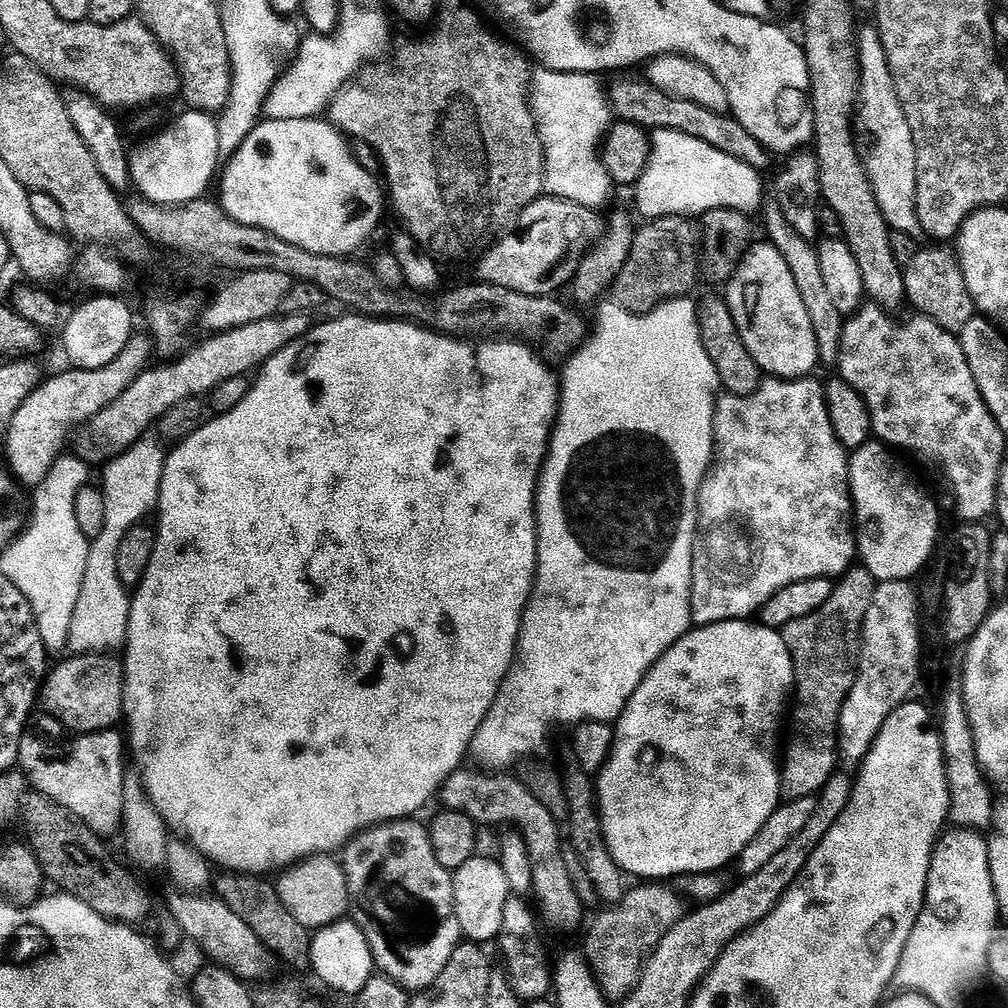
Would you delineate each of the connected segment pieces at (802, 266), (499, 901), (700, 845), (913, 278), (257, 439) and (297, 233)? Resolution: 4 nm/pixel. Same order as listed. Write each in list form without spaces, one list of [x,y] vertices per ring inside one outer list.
[[[772,206],[764,216],[764,224],[768,227],[767,239],[786,258],[786,266],[790,266],[790,274],[794,274],[794,283],[798,286],[802,302],[806,305],[806,311],[810,314],[810,323],[814,325],[814,338],[818,338],[818,354],[820,364],[835,365],[840,359],[840,339],[844,333],[846,318],[838,314],[834,307],[834,301],[826,290],[826,281],[822,278],[822,270],[818,266],[818,254],[813,245],[808,245],[803,240],[801,233],[789,224],[784,213],[779,208]]]
[[[483,854],[472,856],[470,862],[455,869],[452,889],[460,931],[469,941],[484,946],[487,945],[487,940],[494,939],[496,935],[499,937],[503,933],[506,913],[510,908],[510,893],[506,882],[506,870],[502,870],[499,859],[492,857],[491,860]]]
[[[727,620],[726,622],[718,622],[717,624],[705,624],[703,626],[693,627],[686,633],[661,660],[659,660],[646,675],[644,681],[638,686],[638,690],[634,690],[634,694],[630,698],[630,702],[626,706],[626,710],[620,716],[620,719],[615,721],[614,731],[616,737],[612,743],[612,753],[608,756],[608,760],[604,763],[604,767],[598,773],[598,779],[595,781],[595,795],[598,797],[598,813],[600,819],[600,828],[603,832],[605,844],[610,850],[610,854],[614,858],[614,862],[618,862],[618,866],[629,877],[641,876],[641,881],[644,882],[668,882],[671,876],[688,876],[687,878],[695,878],[702,875],[703,872],[720,872],[728,863],[739,861],[741,854],[746,850],[746,846],[750,842],[754,842],[754,834],[758,834],[758,830],[762,830],[762,826],[766,826],[766,818],[770,818],[770,814],[774,814],[774,810],[780,807],[782,797],[780,794],[780,770],[782,767],[781,761],[778,759],[778,748],[776,752],[776,743],[781,743],[782,732],[780,736],[780,719],[785,719],[786,708],[784,712],[784,703],[789,703],[790,693],[793,691],[796,683],[796,671],[792,665],[790,658],[790,650],[786,646],[783,635],[777,629],[765,628],[759,622],[749,622],[748,620]]]
[[[928,246],[925,250],[918,250],[908,264],[903,265],[904,281],[906,282],[907,303],[913,304],[917,308],[919,315],[925,320],[933,320],[938,326],[942,326],[948,332],[959,333],[966,322],[970,322],[972,317],[977,315],[976,304],[970,298],[970,290],[966,290],[966,280],[962,278],[960,261],[956,259],[951,251],[948,252],[944,246]]]
[[[344,314],[344,315],[348,315],[348,316],[344,316],[344,317],[342,317],[342,318],[341,318],[341,320],[332,320],[332,321],[330,321],[330,322],[329,322],[329,324],[320,324],[320,325],[318,325],[318,326],[317,326],[317,328],[316,328],[316,325],[315,325],[315,327],[313,327],[313,328],[312,328],[312,329],[311,329],[311,330],[310,330],[310,331],[308,331],[308,332],[307,332],[307,334],[306,334],[306,335],[305,335],[305,336],[301,336],[301,337],[300,337],[300,339],[299,339],[299,340],[296,340],[296,341],[295,341],[295,342],[293,342],[293,343],[292,343],[292,344],[288,344],[288,345],[286,345],[286,347],[285,347],[285,348],[283,348],[283,350],[282,350],[282,351],[280,351],[280,352],[279,352],[279,353],[278,353],[278,354],[274,354],[274,358],[270,358],[270,359],[269,359],[269,360],[268,360],[268,361],[266,361],[266,362],[265,362],[265,363],[264,363],[264,367],[263,367],[263,368],[261,368],[261,369],[259,369],[259,372],[258,372],[258,375],[257,375],[257,376],[256,376],[256,377],[255,377],[255,379],[256,379],[256,378],[257,378],[257,380],[254,380],[254,383],[253,383],[253,384],[252,384],[252,385],[251,385],[251,387],[249,387],[249,390],[248,390],[248,393],[247,393],[247,394],[246,394],[246,398],[242,398],[242,402],[238,402],[238,406],[234,406],[234,410],[230,410],[230,411],[229,411],[229,412],[226,412],[226,413],[223,413],[223,414],[220,414],[220,415],[217,415],[217,416],[216,416],[216,417],[215,417],[215,418],[212,418],[212,419],[216,419],[216,420],[212,420],[212,421],[210,421],[210,422],[209,422],[209,424],[204,424],[204,425],[202,425],[202,426],[201,426],[201,428],[200,428],[200,429],[198,429],[198,430],[197,430],[197,432],[196,432],[196,433],[194,433],[194,434],[193,434],[193,436],[188,436],[188,437],[186,437],[186,438],[185,438],[185,440],[184,440],[184,441],[182,441],[182,442],[181,442],[181,444],[180,444],[180,445],[178,445],[178,446],[177,446],[177,448],[176,448],[176,449],[174,449],[174,450],[173,450],[173,452],[171,452],[171,451],[169,451],[169,452],[168,452],[168,453],[167,453],[167,456],[166,456],[166,459],[165,459],[165,461],[164,461],[164,473],[163,473],[163,474],[162,474],[162,486],[161,486],[161,487],[160,487],[160,503],[159,503],[159,505],[158,505],[158,517],[159,517],[159,516],[160,516],[160,525],[158,525],[158,526],[157,526],[157,525],[155,525],[155,528],[154,528],[154,531],[155,531],[155,534],[156,534],[156,545],[155,545],[155,546],[154,546],[154,554],[153,554],[153,555],[152,555],[152,557],[151,557],[151,558],[150,558],[150,566],[149,566],[149,567],[148,567],[148,569],[147,569],[147,570],[146,570],[146,574],[145,574],[145,575],[144,575],[144,577],[143,577],[143,578],[142,578],[142,582],[141,582],[141,583],[140,583],[140,586],[139,586],[139,588],[137,588],[137,589],[135,589],[135,592],[134,592],[134,595],[133,595],[133,596],[132,596],[132,597],[131,597],[131,601],[132,601],[132,607],[133,607],[133,608],[132,608],[132,609],[131,609],[131,610],[130,610],[130,622],[129,622],[129,623],[128,623],[128,638],[127,638],[127,641],[126,641],[126,643],[125,643],[125,645],[124,645],[124,647],[123,647],[123,649],[122,649],[122,663],[123,663],[123,666],[124,666],[124,711],[123,711],[123,713],[122,713],[122,720],[123,720],[123,723],[124,723],[124,724],[125,724],[125,725],[126,725],[126,724],[127,724],[127,723],[128,723],[128,732],[127,732],[127,731],[126,731],[126,744],[127,744],[127,747],[128,747],[128,748],[129,748],[129,749],[130,749],[130,760],[131,760],[131,763],[132,763],[132,760],[133,760],[133,762],[134,762],[134,763],[136,763],[136,768],[137,768],[137,769],[136,769],[136,768],[135,768],[135,771],[136,771],[136,772],[137,772],[137,773],[138,773],[138,775],[139,775],[139,778],[140,778],[140,781],[141,781],[141,783],[142,783],[142,784],[143,784],[143,786],[144,786],[144,790],[145,790],[145,793],[146,793],[146,795],[147,795],[147,796],[148,796],[148,798],[149,798],[149,800],[150,800],[150,802],[151,802],[151,803],[152,803],[152,805],[153,805],[153,806],[154,806],[154,810],[156,810],[156,811],[157,811],[157,812],[158,812],[158,814],[159,814],[159,815],[160,815],[160,816],[161,816],[161,818],[162,818],[162,819],[163,819],[163,820],[164,820],[164,822],[165,822],[165,824],[166,824],[166,825],[167,825],[167,827],[168,827],[168,828],[169,828],[169,829],[171,829],[171,831],[172,831],[172,832],[173,832],[173,833],[174,833],[174,831],[176,831],[176,832],[177,832],[177,834],[178,834],[178,835],[180,835],[180,836],[177,836],[177,837],[179,837],[179,839],[180,839],[180,840],[181,840],[181,841],[184,841],[184,842],[187,842],[187,843],[188,843],[188,844],[189,844],[189,845],[191,845],[191,847],[192,847],[192,848],[193,848],[193,849],[195,849],[195,851],[198,851],[198,852],[200,852],[200,853],[201,853],[201,855],[203,855],[203,856],[204,856],[204,857],[205,857],[205,859],[207,859],[207,860],[208,860],[208,861],[209,861],[209,862],[211,862],[211,863],[212,863],[212,864],[213,864],[213,865],[215,865],[215,867],[216,867],[216,868],[217,868],[217,869],[220,869],[220,870],[223,870],[223,871],[224,871],[224,872],[225,872],[225,873],[228,873],[228,874],[239,874],[239,875],[242,875],[242,876],[255,876],[255,877],[257,877],[257,878],[264,878],[264,877],[267,877],[267,876],[268,876],[268,875],[269,875],[269,874],[268,874],[268,873],[267,873],[267,872],[274,872],[274,874],[280,874],[280,873],[282,873],[282,872],[284,872],[284,871],[285,871],[285,870],[287,870],[287,869],[289,869],[289,868],[291,868],[291,867],[292,867],[292,866],[293,866],[293,865],[295,865],[295,864],[298,864],[298,863],[300,863],[300,862],[301,862],[301,861],[303,861],[303,860],[309,860],[309,859],[311,859],[311,857],[312,857],[312,856],[326,856],[326,855],[329,855],[329,854],[336,854],[336,853],[339,853],[339,852],[340,852],[340,851],[341,851],[341,850],[343,850],[343,849],[345,849],[345,848],[347,848],[347,846],[348,846],[348,844],[349,844],[349,842],[350,842],[350,841],[351,841],[351,840],[353,840],[353,838],[354,838],[354,837],[355,837],[355,836],[359,836],[359,835],[360,835],[360,833],[361,833],[361,832],[366,832],[366,831],[368,831],[368,829],[369,829],[369,828],[379,828],[379,827],[380,827],[380,825],[381,825],[381,824],[390,824],[390,823],[392,823],[392,821],[394,821],[394,820],[407,820],[407,819],[409,819],[409,818],[412,818],[412,817],[415,817],[415,816],[416,816],[416,815],[417,815],[417,814],[416,814],[416,813],[415,813],[415,812],[420,812],[420,811],[422,811],[422,810],[423,810],[423,808],[424,808],[424,807],[426,807],[426,806],[427,806],[427,804],[428,804],[428,803],[430,803],[430,802],[431,802],[431,800],[432,800],[432,799],[433,799],[433,800],[434,800],[434,801],[435,801],[435,800],[436,800],[436,799],[437,799],[437,796],[438,796],[438,793],[439,793],[439,791],[440,791],[440,789],[441,789],[441,788],[443,788],[443,786],[444,786],[444,784],[445,784],[445,782],[447,782],[447,781],[448,781],[448,780],[449,780],[449,779],[450,779],[450,778],[451,778],[451,776],[452,776],[452,775],[454,775],[454,773],[455,773],[455,772],[458,772],[458,771],[461,771],[461,768],[462,768],[462,765],[463,765],[463,764],[460,764],[460,763],[462,763],[462,762],[463,762],[463,760],[464,760],[464,756],[465,756],[465,760],[466,760],[466,757],[467,757],[467,756],[468,756],[468,755],[469,755],[469,752],[470,752],[470,749],[471,749],[471,747],[472,747],[472,739],[473,739],[473,738],[474,738],[474,734],[478,734],[478,726],[482,726],[482,718],[486,718],[486,714],[487,714],[487,713],[488,713],[488,711],[489,711],[489,710],[490,710],[490,706],[491,706],[491,705],[492,705],[492,703],[493,703],[493,702],[494,702],[494,698],[495,698],[495,697],[496,697],[496,695],[497,695],[497,694],[498,694],[498,690],[499,690],[499,689],[500,689],[500,687],[501,687],[501,686],[502,686],[502,682],[503,682],[503,681],[504,681],[504,679],[505,679],[505,678],[506,678],[506,674],[507,674],[507,673],[508,673],[508,671],[510,671],[510,670],[511,670],[511,668],[512,668],[512,661],[513,661],[513,660],[515,660],[515,658],[516,658],[516,654],[517,654],[517,651],[518,651],[518,645],[519,645],[519,642],[520,642],[520,621],[521,621],[521,620],[523,620],[523,619],[524,619],[524,609],[525,609],[525,608],[527,608],[527,607],[528,607],[528,601],[529,601],[529,600],[531,600],[531,599],[532,599],[532,586],[533,586],[533,584],[535,584],[535,582],[536,582],[536,490],[537,490],[537,487],[538,487],[538,483],[539,483],[539,481],[540,481],[540,469],[541,469],[541,468],[543,468],[543,466],[544,466],[544,457],[545,457],[545,456],[546,456],[546,455],[547,455],[547,452],[548,452],[548,442],[549,442],[549,440],[550,440],[550,439],[551,439],[551,437],[552,437],[552,429],[553,429],[553,427],[554,427],[554,421],[555,421],[555,418],[556,418],[556,414],[557,414],[557,412],[559,412],[559,410],[560,410],[560,385],[559,385],[559,383],[558,383],[558,376],[557,376],[557,373],[556,373],[556,376],[555,376],[555,374],[554,374],[554,373],[552,373],[552,372],[555,372],[555,371],[553,371],[553,369],[552,369],[552,368],[551,368],[551,367],[548,367],[548,366],[547,366],[547,365],[546,365],[546,364],[545,364],[545,363],[544,363],[544,362],[543,362],[543,361],[542,361],[542,360],[540,360],[540,358],[539,358],[539,357],[538,357],[538,356],[536,356],[536,354],[535,354],[535,353],[534,353],[534,352],[532,352],[532,350],[531,350],[531,349],[530,349],[530,348],[528,348],[528,346],[527,346],[527,345],[522,345],[522,344],[520,344],[520,343],[518,343],[518,342],[484,342],[484,343],[481,343],[481,344],[480,344],[480,345],[479,345],[479,346],[476,346],[476,347],[473,347],[473,345],[472,345],[472,344],[471,344],[471,343],[468,343],[468,342],[465,342],[465,341],[463,341],[463,340],[461,340],[461,339],[459,339],[459,338],[453,338],[453,337],[450,337],[450,336],[445,336],[445,335],[443,335],[443,334],[441,334],[441,333],[440,333],[440,332],[439,332],[439,331],[436,331],[436,330],[431,330],[431,331],[432,331],[432,332],[427,332],[427,330],[426,330],[426,329],[424,329],[424,328],[420,328],[420,327],[424,327],[424,326],[417,326],[417,325],[416,325],[416,324],[415,324],[415,323],[412,323],[412,322],[401,322],[401,321],[400,321],[400,320],[399,320],[399,319],[396,319],[396,318],[369,318],[369,317],[366,317],[366,316],[361,316],[361,315],[359,315],[359,314]]]
[[[324,118],[300,121],[261,119],[250,138],[246,138],[246,142],[242,142],[240,149],[223,165],[219,184],[218,203],[234,222],[261,228],[282,238],[282,242],[290,242],[290,246],[302,246],[302,250],[310,250],[310,254],[319,256],[348,258],[356,254],[352,252],[358,251],[375,234],[384,216],[384,204],[386,208],[386,192],[381,181],[358,164],[352,153],[352,144],[344,133]]]

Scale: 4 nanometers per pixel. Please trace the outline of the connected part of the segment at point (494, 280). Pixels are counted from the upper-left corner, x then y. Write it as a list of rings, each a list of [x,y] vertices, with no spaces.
[[[547,194],[541,195],[540,199],[535,200],[530,206],[526,206],[520,214],[520,219],[516,221],[514,227],[507,234],[500,237],[491,248],[479,259],[480,276],[479,279],[486,284],[493,284],[494,286],[502,286],[502,290],[514,290],[514,294],[530,294],[531,296],[552,296],[559,288],[567,289],[571,285],[574,274],[578,270],[581,260],[600,243],[606,231],[605,217],[600,217],[601,213],[594,208],[587,208],[586,206],[578,206],[569,200],[557,200],[556,197]]]

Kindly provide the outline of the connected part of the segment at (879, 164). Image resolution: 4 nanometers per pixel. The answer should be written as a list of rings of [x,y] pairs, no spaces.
[[[875,27],[861,31],[858,36],[860,50],[860,99],[854,117],[856,148],[864,161],[864,168],[870,178],[870,186],[874,186],[874,198],[878,198],[878,206],[886,218],[889,229],[901,231],[914,241],[924,236],[922,226],[918,222],[916,209],[916,167],[918,158],[914,150],[914,134],[910,134],[910,122],[906,122],[906,114],[902,110],[902,102],[898,102],[898,94],[894,86],[894,78],[890,74],[890,66],[886,58],[886,50],[880,41],[879,31]]]

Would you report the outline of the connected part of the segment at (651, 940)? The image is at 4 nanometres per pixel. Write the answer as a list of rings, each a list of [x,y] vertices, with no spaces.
[[[640,886],[625,891],[624,896],[618,903],[611,905],[596,921],[592,924],[592,929],[588,932],[588,937],[584,940],[582,956],[587,961],[597,983],[604,991],[604,995],[609,1001],[623,1001],[628,993],[636,987],[640,981],[640,973],[644,970],[644,965],[649,956],[656,951],[657,946],[662,942],[662,938],[670,931],[679,920],[684,919],[686,907],[680,901],[680,896],[676,892],[671,892],[668,886]]]

